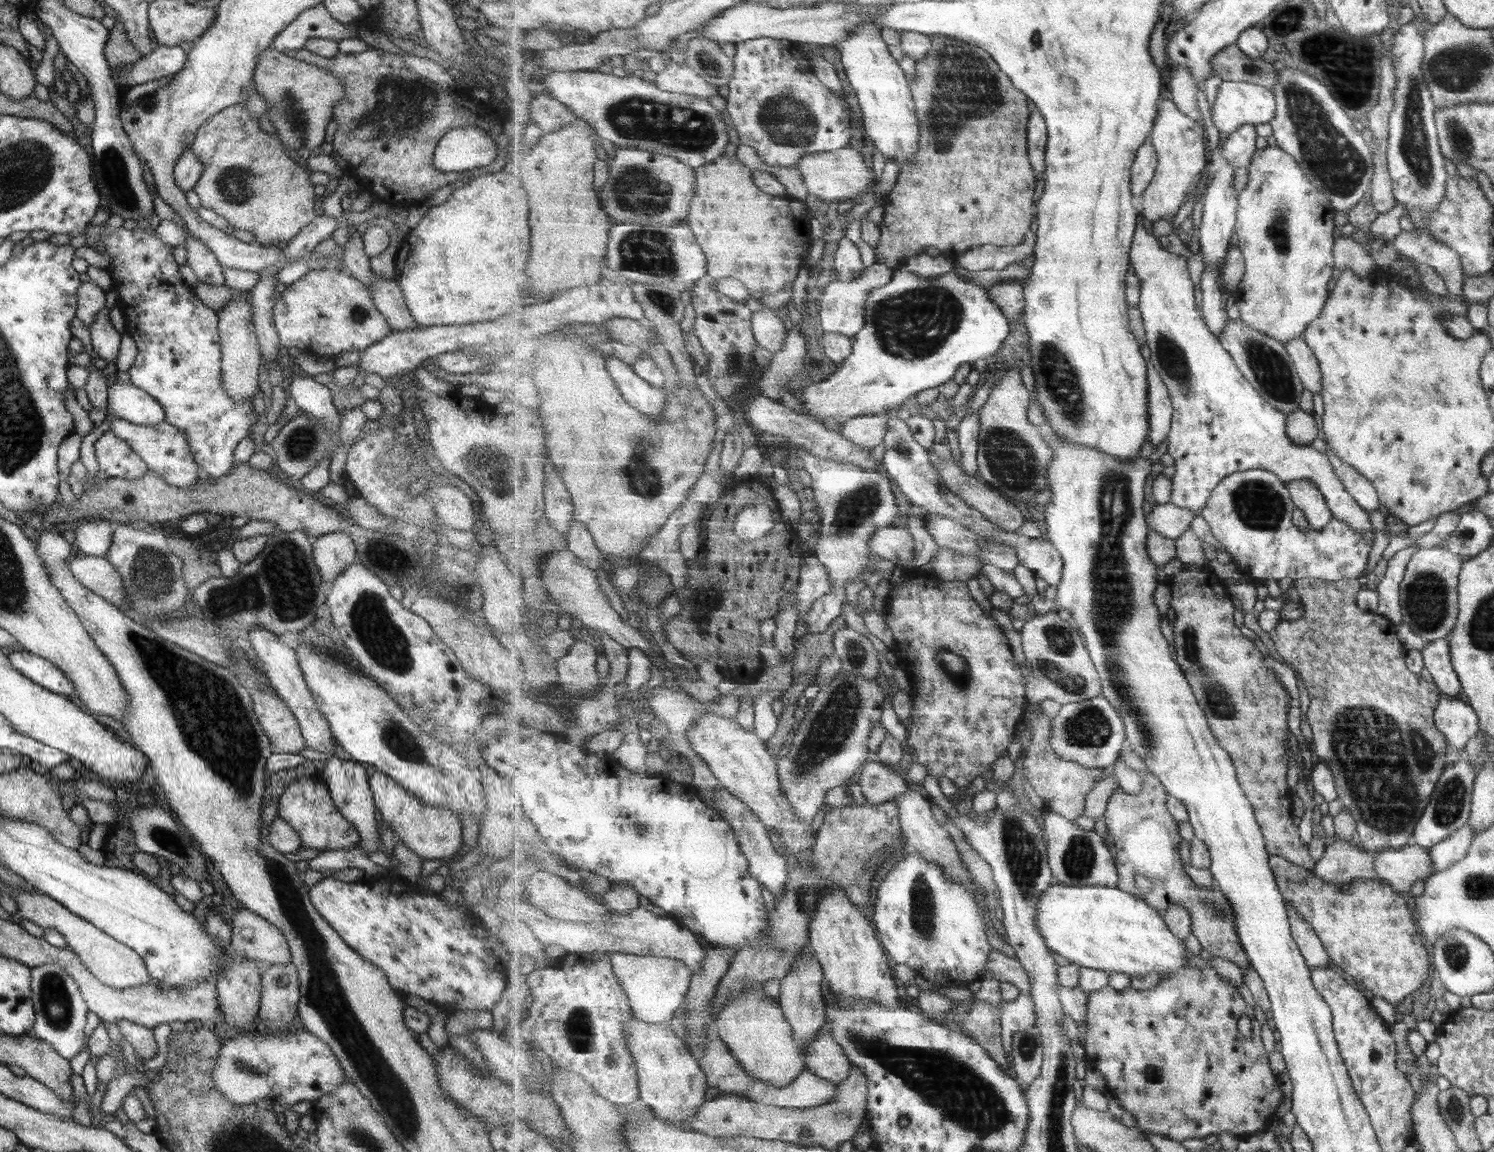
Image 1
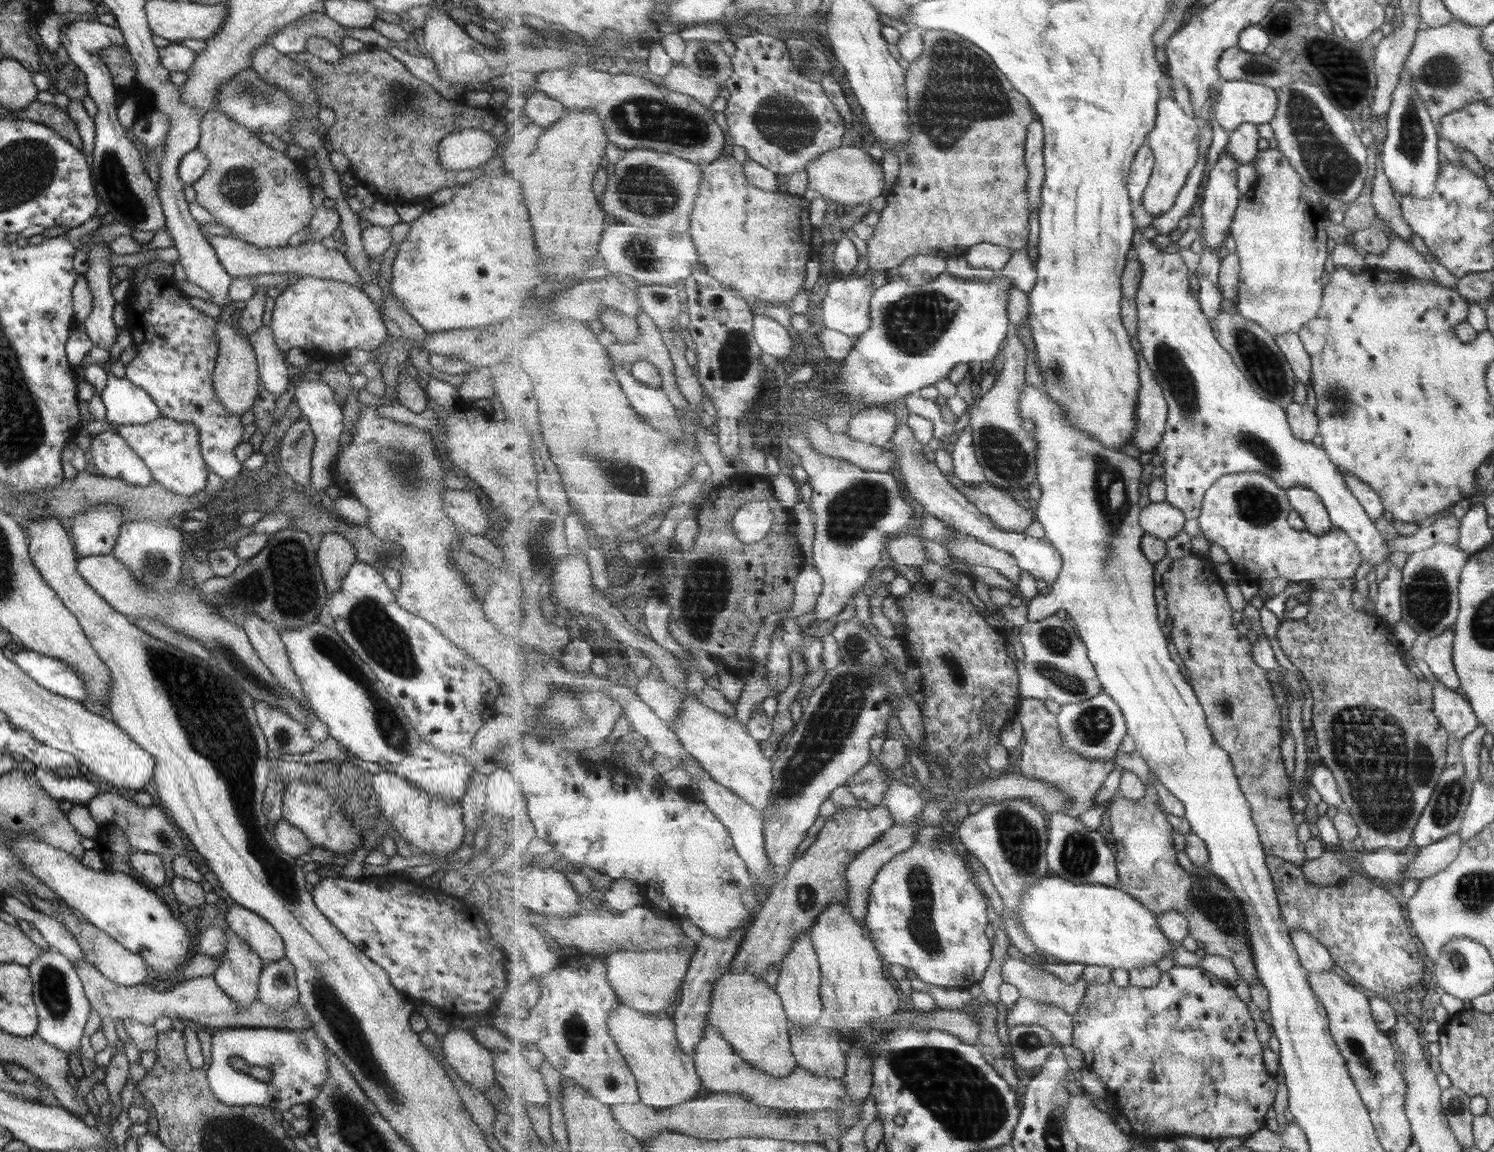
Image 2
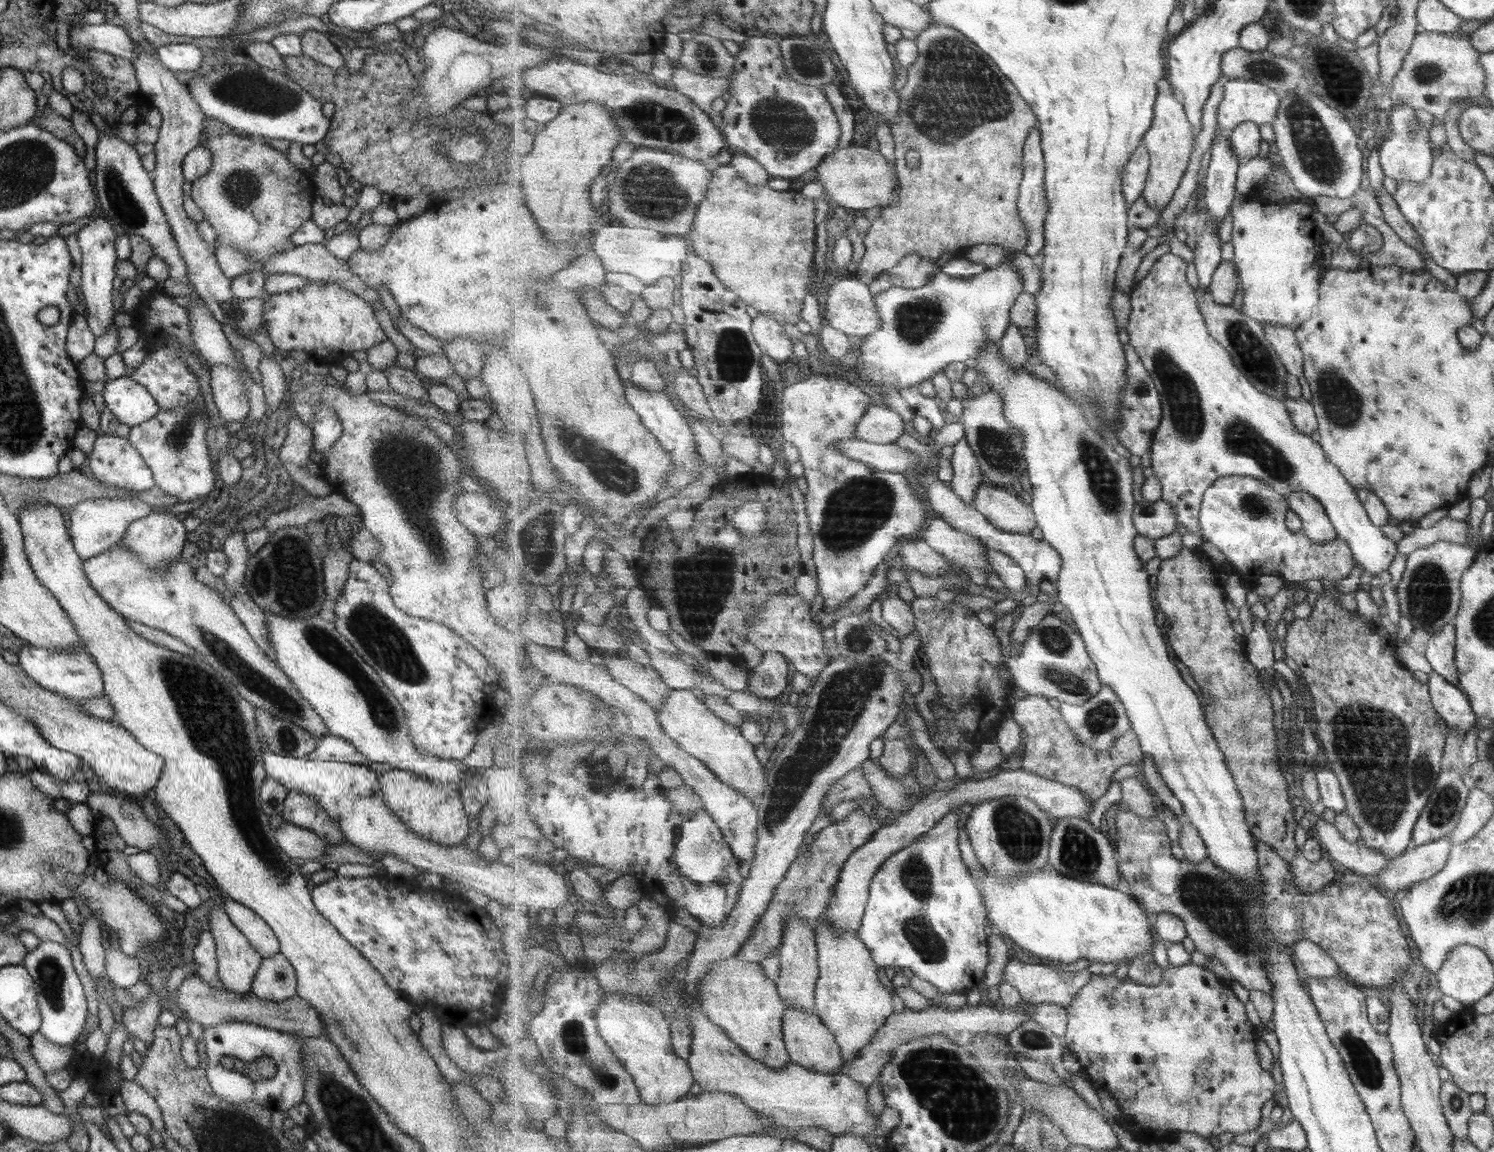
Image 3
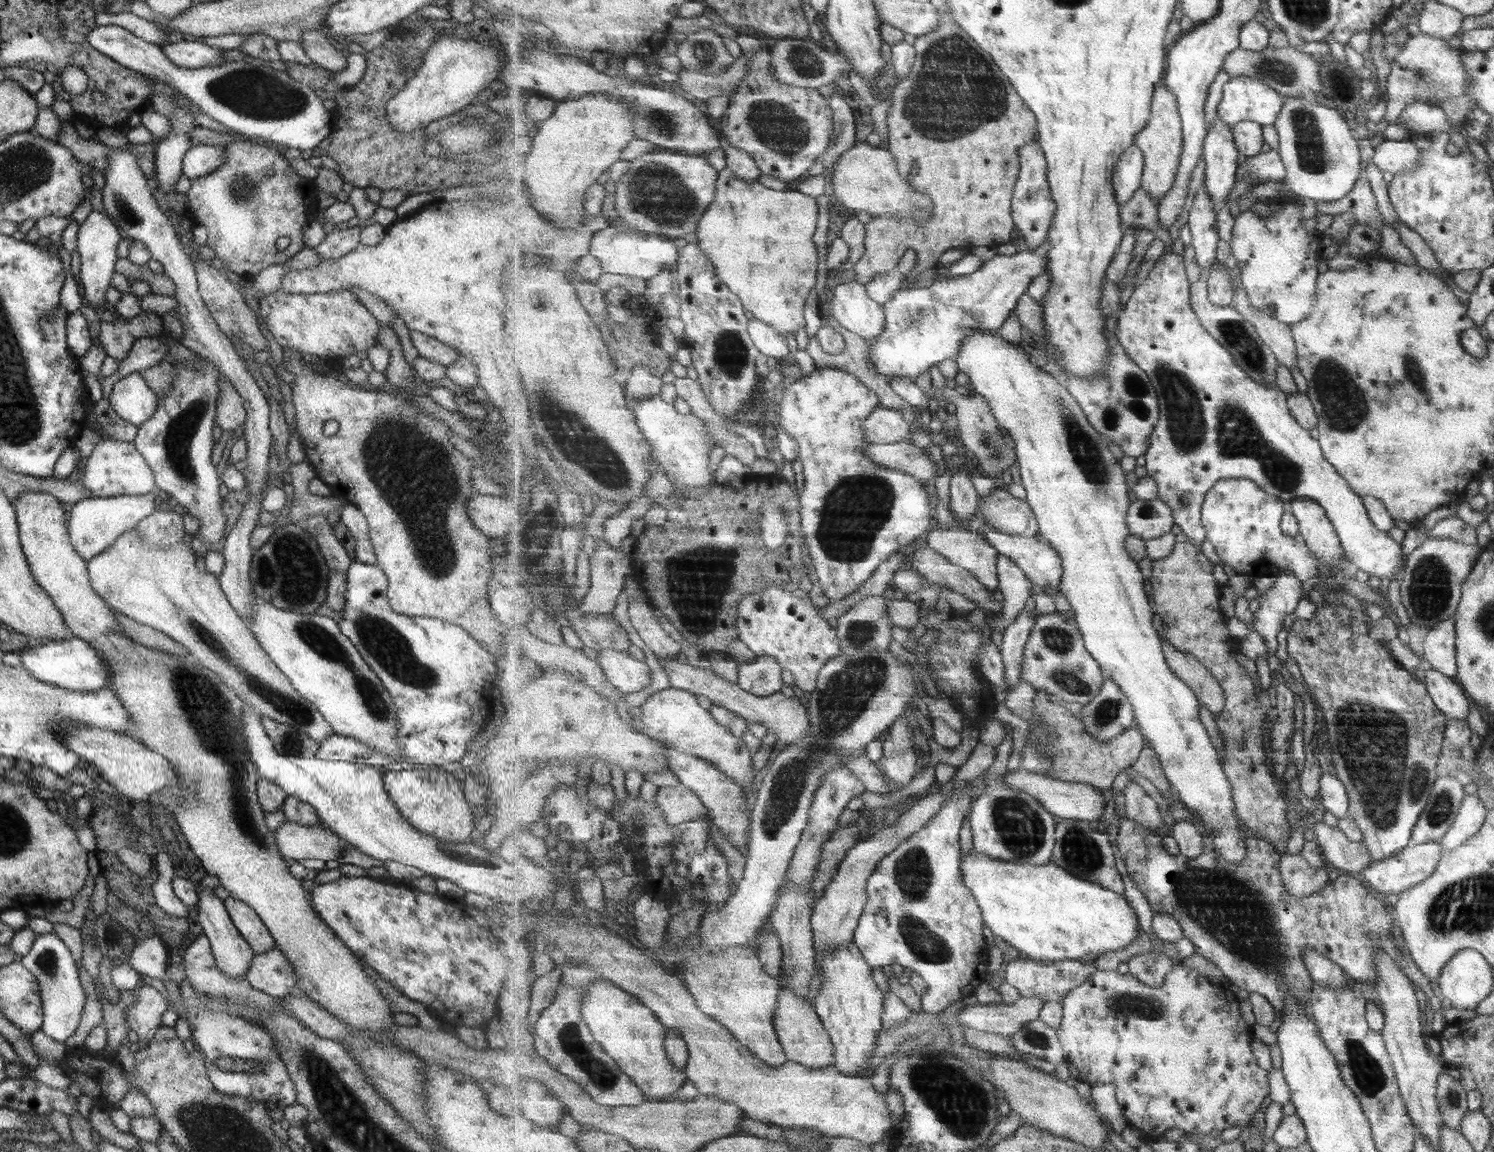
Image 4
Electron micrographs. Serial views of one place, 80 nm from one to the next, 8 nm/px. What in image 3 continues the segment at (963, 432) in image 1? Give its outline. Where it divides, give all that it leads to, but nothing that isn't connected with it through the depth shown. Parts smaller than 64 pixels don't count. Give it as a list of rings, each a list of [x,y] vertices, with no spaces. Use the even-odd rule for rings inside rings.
[[[965,436],[960,440],[952,441],[952,446],[954,452],[951,457],[951,465],[954,479],[951,488],[968,505],[974,506],[976,492],[986,478],[979,459]]]

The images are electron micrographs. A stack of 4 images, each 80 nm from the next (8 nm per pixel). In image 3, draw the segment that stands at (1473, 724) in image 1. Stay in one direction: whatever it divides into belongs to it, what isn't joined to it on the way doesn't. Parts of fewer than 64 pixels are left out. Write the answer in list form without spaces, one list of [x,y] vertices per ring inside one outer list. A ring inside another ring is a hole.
[[[1431,671],[1426,683],[1431,705],[1437,717],[1445,722],[1449,730],[1469,731],[1473,728],[1476,717],[1471,711],[1467,697],[1463,692]]]

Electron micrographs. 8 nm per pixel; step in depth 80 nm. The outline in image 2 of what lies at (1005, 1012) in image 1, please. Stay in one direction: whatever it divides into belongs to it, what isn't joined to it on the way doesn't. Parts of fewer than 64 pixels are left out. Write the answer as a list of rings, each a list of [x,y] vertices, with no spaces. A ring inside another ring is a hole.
[[[1021,997],[1010,1009],[1007,1009],[1006,1024],[1009,1032],[1023,1024],[1039,1024],[1050,1030],[1061,1044],[1073,1042],[1073,1016],[1051,1003]]]

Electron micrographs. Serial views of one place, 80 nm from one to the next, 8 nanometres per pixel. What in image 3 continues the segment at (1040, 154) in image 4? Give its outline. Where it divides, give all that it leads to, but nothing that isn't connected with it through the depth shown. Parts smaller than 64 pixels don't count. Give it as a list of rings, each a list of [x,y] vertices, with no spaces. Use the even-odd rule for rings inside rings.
[[[1033,128],[1024,144],[1024,181],[1020,186],[1019,206],[1021,222],[1025,222],[1029,239],[1028,246],[1024,250],[1030,257],[1039,256],[1039,252],[1044,250],[1045,228],[1047,228],[1047,218],[1049,218],[1049,201],[1047,201],[1046,191],[1046,162],[1042,147],[1042,134],[1040,128]]]

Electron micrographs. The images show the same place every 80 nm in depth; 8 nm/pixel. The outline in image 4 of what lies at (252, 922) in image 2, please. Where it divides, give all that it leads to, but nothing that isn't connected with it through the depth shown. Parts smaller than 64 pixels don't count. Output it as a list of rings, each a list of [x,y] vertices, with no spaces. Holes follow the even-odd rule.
[[[229,896],[223,901],[223,904],[233,926],[251,947],[254,954],[263,954],[274,948],[274,940],[270,932],[263,926],[254,910],[251,910],[244,902]]]

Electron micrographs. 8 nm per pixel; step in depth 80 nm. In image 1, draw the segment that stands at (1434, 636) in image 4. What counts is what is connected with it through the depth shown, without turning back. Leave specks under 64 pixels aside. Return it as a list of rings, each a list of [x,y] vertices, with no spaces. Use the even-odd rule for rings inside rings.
[[[1446,636],[1426,642],[1420,654],[1423,666],[1433,677],[1438,693],[1445,697],[1457,697],[1460,683],[1450,663]]]

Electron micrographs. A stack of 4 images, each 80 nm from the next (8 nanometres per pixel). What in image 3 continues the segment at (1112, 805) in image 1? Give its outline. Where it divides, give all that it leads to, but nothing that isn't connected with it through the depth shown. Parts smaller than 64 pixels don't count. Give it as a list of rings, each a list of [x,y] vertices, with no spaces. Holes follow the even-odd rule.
[[[1123,800],[1119,802],[1119,808],[1116,815],[1116,829],[1118,831],[1115,838],[1115,849],[1117,852],[1116,858],[1119,861],[1120,873],[1123,876],[1123,883],[1120,886],[1120,889],[1123,890],[1125,894],[1133,895],[1142,907],[1151,914],[1173,913],[1180,916],[1185,921],[1187,936],[1196,944],[1196,950],[1202,952],[1208,958],[1217,958],[1219,962],[1225,966],[1234,980],[1239,982],[1247,990],[1260,990],[1271,994],[1274,991],[1272,979],[1268,977],[1268,970],[1266,970],[1266,968],[1267,962],[1271,960],[1269,959],[1271,953],[1268,944],[1275,942],[1282,943],[1288,952],[1287,954],[1292,954],[1293,960],[1296,960],[1294,953],[1296,942],[1301,939],[1310,940],[1314,945],[1320,946],[1326,952],[1325,954],[1335,962],[1335,965],[1345,971],[1353,982],[1357,985],[1362,985],[1363,988],[1371,986],[1371,988],[1382,988],[1385,991],[1387,988],[1390,988],[1390,986],[1396,984],[1405,974],[1407,968],[1412,964],[1409,959],[1407,942],[1405,941],[1405,936],[1399,929],[1399,920],[1394,913],[1393,904],[1389,899],[1385,898],[1380,889],[1375,889],[1374,886],[1371,886],[1361,875],[1345,873],[1338,882],[1333,882],[1329,885],[1326,884],[1321,890],[1302,893],[1294,881],[1294,874],[1290,862],[1287,862],[1270,844],[1257,840],[1256,845],[1260,858],[1260,877],[1264,884],[1262,884],[1262,886],[1252,886],[1252,884],[1240,882],[1238,876],[1235,876],[1232,872],[1219,868],[1210,857],[1203,862],[1191,862],[1188,859],[1179,860],[1175,858],[1173,852],[1171,852],[1171,840],[1169,840],[1169,836],[1167,836],[1167,828],[1165,828],[1165,822],[1163,822],[1163,820],[1159,820],[1157,816],[1149,819],[1139,818],[1137,814],[1133,814],[1133,812],[1129,810],[1130,806]]]

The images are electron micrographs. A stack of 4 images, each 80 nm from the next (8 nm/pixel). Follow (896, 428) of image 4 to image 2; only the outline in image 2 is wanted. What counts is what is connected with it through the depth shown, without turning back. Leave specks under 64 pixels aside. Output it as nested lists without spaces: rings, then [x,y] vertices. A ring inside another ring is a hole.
[[[883,407],[863,408],[848,422],[848,434],[855,440],[885,446],[899,424],[892,409]]]

